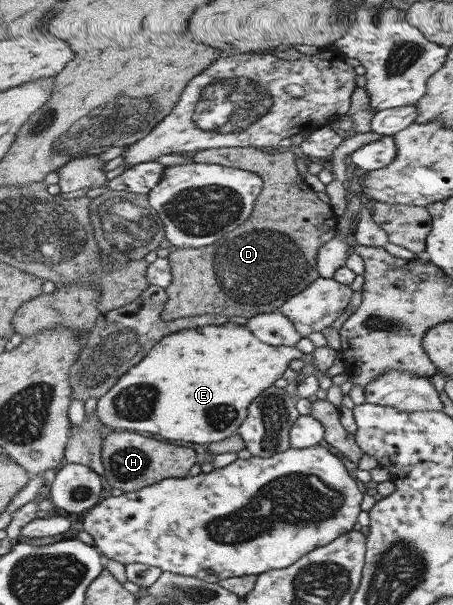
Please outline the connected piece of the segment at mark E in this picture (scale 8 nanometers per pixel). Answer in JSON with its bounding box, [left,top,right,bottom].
[98,322,308,445]

